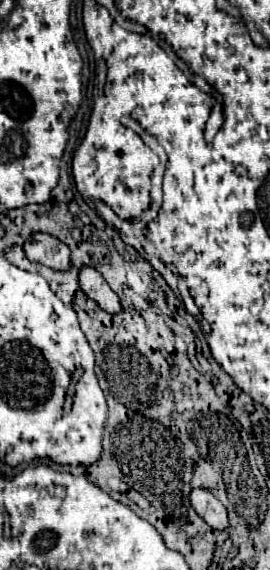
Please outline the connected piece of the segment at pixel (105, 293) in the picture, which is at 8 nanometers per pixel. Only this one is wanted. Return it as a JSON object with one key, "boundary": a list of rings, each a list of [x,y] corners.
{"boundary":[[[83,266],[79,270],[79,286],[83,290],[83,294],[87,298],[93,298],[105,312],[115,314],[121,310],[119,298],[115,296],[115,292],[109,288],[109,284],[105,282],[105,278],[91,266]]]}

